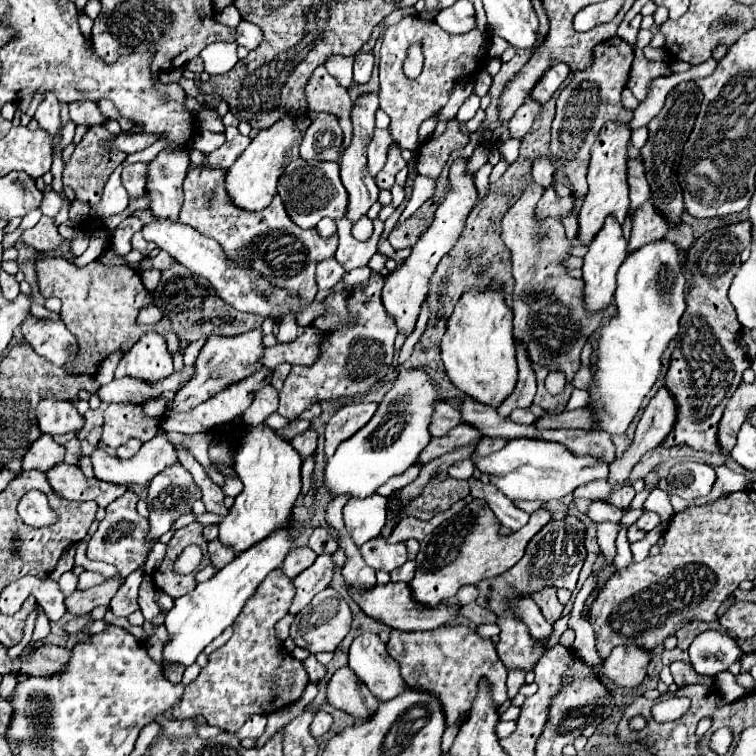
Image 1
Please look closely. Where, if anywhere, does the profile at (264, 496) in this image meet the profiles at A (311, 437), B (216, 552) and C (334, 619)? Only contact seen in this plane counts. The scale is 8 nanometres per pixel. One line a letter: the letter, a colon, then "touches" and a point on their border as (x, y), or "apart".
A: touches (296, 450)
B: touches (226, 546)
C: apart

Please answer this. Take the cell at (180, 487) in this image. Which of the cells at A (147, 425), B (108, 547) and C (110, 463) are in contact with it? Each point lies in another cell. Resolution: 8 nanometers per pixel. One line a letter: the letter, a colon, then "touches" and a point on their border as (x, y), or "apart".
A: apart
B: touches (149, 527)
C: touches (161, 471)

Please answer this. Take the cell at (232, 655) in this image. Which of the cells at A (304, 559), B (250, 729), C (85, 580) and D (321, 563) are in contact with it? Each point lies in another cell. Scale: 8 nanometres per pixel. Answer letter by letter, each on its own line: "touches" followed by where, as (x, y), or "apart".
A: touches (285, 574)
B: touches (249, 718)
C: apart
D: touches (293, 596)

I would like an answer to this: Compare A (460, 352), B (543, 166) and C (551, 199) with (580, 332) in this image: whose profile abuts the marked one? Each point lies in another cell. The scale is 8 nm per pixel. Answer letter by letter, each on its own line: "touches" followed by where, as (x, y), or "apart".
A: touches (512, 327)
B: touches (540, 184)
C: touches (546, 217)

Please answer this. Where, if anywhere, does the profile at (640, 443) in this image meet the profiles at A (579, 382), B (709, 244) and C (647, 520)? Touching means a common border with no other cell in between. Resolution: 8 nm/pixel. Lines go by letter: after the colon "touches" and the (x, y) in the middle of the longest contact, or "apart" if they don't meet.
A: apart
B: touches (675, 409)
C: apart

